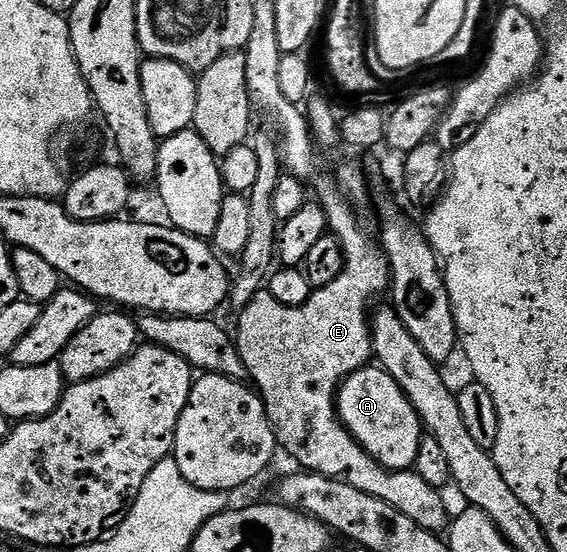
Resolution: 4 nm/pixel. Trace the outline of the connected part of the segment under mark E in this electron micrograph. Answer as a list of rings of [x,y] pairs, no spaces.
[[[332,176],[325,177],[317,185],[316,200],[323,207],[323,211],[327,215],[327,223],[329,224],[329,233],[337,238],[339,247],[343,247],[343,271],[339,271],[339,279],[331,279],[331,283],[327,283],[327,287],[319,287],[314,289],[311,296],[307,299],[307,303],[303,303],[299,307],[287,307],[283,303],[279,303],[279,299],[275,299],[268,293],[262,291],[255,295],[255,299],[251,299],[251,303],[247,303],[245,309],[240,310],[237,321],[237,333],[235,329],[235,340],[237,343],[237,350],[243,359],[243,363],[249,372],[248,380],[251,382],[252,388],[255,390],[261,402],[265,404],[265,413],[269,417],[269,422],[273,428],[273,434],[277,440],[278,446],[282,450],[286,449],[295,460],[298,461],[302,470],[318,473],[324,477],[330,477],[336,481],[347,483],[347,487],[355,487],[355,491],[363,491],[363,495],[375,495],[375,499],[383,499],[383,503],[391,503],[391,507],[395,507],[395,511],[403,511],[403,515],[407,515],[407,519],[415,519],[415,523],[419,523],[419,527],[423,527],[427,531],[441,535],[448,530],[451,524],[451,513],[445,510],[445,501],[441,498],[443,495],[441,489],[433,489],[427,483],[423,483],[423,479],[415,471],[409,473],[392,473],[382,462],[376,461],[375,458],[365,450],[363,446],[349,433],[341,423],[340,417],[337,415],[337,391],[342,381],[345,381],[355,371],[366,368],[370,364],[373,357],[373,331],[371,328],[371,310],[374,308],[373,300],[380,295],[381,292],[388,290],[391,285],[391,278],[389,275],[389,261],[385,258],[385,250],[381,248],[378,238],[373,237],[365,230],[363,222],[357,218],[357,213],[353,210],[354,202],[343,192],[340,184]]]

